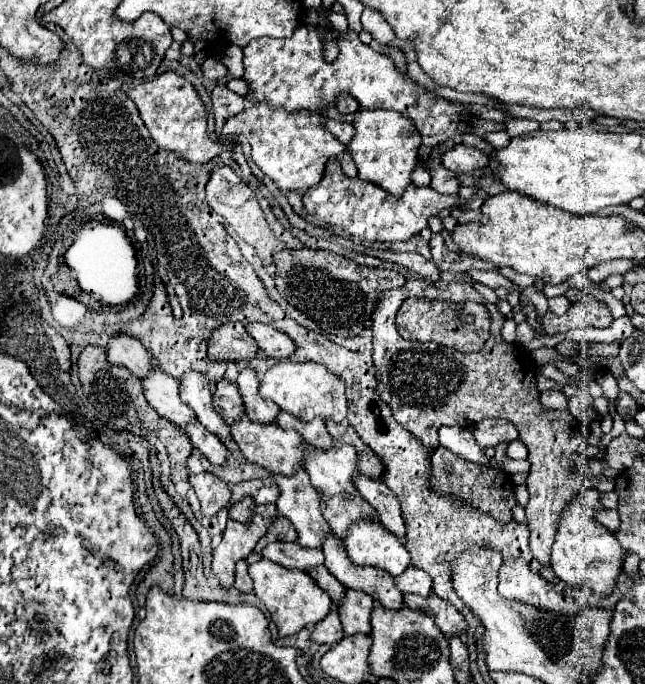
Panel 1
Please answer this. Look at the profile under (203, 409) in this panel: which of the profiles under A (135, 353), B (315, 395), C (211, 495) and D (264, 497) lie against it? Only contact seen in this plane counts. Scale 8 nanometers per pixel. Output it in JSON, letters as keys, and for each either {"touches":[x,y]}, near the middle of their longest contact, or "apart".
{"A":"apart","B":"apart","C":"apart","D":"apart"}

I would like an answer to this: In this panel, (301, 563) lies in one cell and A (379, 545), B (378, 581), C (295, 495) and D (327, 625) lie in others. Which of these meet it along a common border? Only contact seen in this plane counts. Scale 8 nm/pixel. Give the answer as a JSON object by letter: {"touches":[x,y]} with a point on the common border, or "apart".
{"A":"apart","B":{"touches":[323,555]},"C":{"touches":[307,548]},"D":"apart"}

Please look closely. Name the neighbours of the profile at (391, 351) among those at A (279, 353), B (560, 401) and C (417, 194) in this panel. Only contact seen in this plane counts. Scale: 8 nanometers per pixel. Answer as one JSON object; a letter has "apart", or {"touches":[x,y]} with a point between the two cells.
{"A":"apart","B":{"touches":[548,409]},"C":"apart"}

